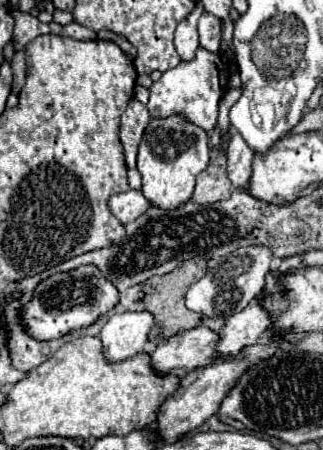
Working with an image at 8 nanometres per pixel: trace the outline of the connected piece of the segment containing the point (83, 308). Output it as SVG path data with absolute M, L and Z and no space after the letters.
M84 265L68 273L58 273L44 279L36 291L34 299L24 309L24 325L28 333L36 339L58 339L74 329L92 325L100 315L108 313L118 303L118 291L110 281L106 281L94 265Z

